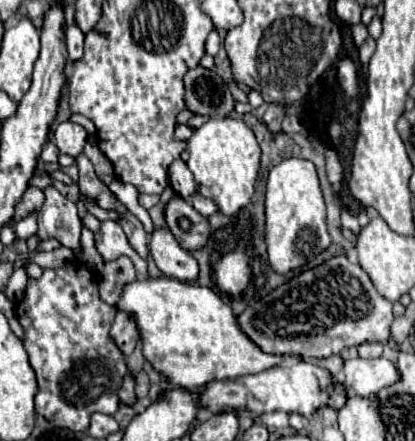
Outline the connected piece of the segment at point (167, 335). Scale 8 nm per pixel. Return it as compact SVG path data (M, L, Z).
M167 276L133 280L123 286L123 292L115 310L127 312L135 320L139 336L141 336L145 360L175 388L197 390L211 380L227 380L227 378L237 378L245 374L257 374L281 362L281 356L263 354L239 330L231 308L211 288L203 288L199 284L187 284Z

